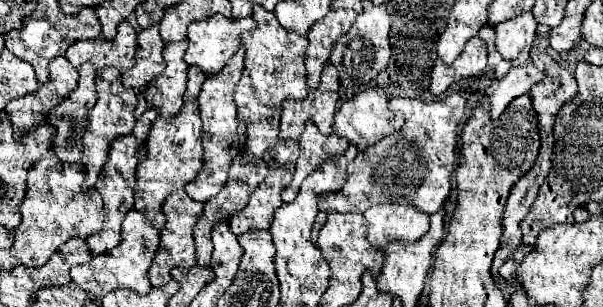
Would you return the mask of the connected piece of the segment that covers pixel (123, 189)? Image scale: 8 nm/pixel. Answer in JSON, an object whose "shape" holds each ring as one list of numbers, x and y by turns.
{"shape":[[145,112,141,116,141,120,135,124,131,136,125,136,125,138,119,138,115,140,115,144,111,146,111,152,109,152,109,160,103,168,103,174,99,174,99,184,97,184,97,192,101,194,103,198,103,208,105,208,105,222,103,222,103,230,97,232,95,236,89,236,87,238,87,246,93,254,103,254,103,252,109,252,113,250,119,242,121,242,121,222,125,218,125,214,133,208,133,188,135,188,135,174,137,174,137,154,141,150,141,146,147,142,147,136,149,136,149,130,151,130,151,124,153,120,157,118,155,112]]}

